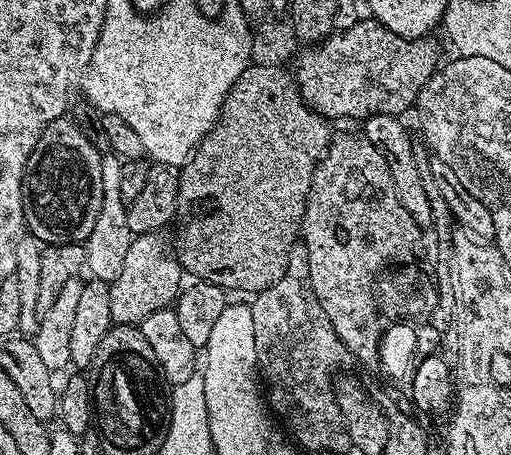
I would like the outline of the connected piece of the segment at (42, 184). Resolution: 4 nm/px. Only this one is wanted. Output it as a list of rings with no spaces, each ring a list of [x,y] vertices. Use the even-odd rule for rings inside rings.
[[[62,117],[51,121],[51,125],[47,125],[47,129],[43,129],[43,133],[39,137],[39,141],[35,141],[35,149],[31,153],[31,157],[25,166],[25,176],[21,182],[21,200],[23,201],[23,213],[25,214],[25,227],[28,234],[32,235],[38,243],[42,245],[67,245],[68,243],[84,244],[87,237],[91,237],[91,229],[95,229],[95,221],[99,221],[99,209],[103,205],[103,169],[101,168],[102,152],[95,149],[95,145],[91,145],[91,141],[87,141],[87,137],[83,133],[83,129],[79,129],[79,125],[74,123],[72,118]]]

